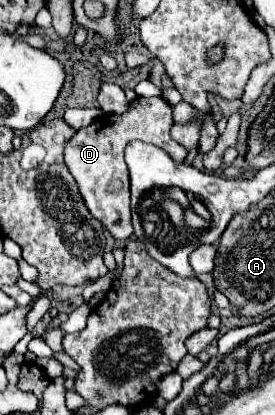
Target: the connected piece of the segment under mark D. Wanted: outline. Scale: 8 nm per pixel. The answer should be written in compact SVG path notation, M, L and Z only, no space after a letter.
M137 97L135 101L129 103L127 113L97 117L91 125L79 129L67 141L67 147L63 151L67 169L71 171L75 183L79 185L79 193L87 203L91 215L99 219L115 239L129 239L133 235L131 209L129 209L129 173L123 159L123 151L131 141L145 141L167 151L171 159L175 159L177 163L183 161L187 149L171 139L169 135L171 123L173 123L171 107L165 99Z

